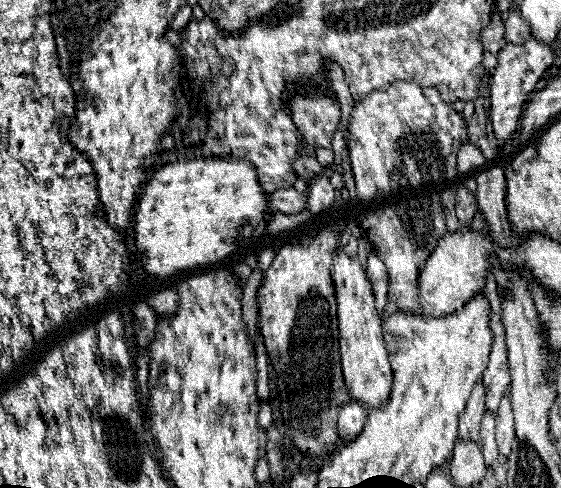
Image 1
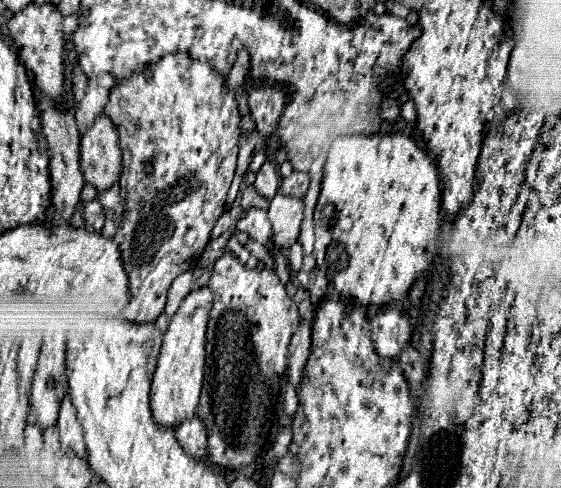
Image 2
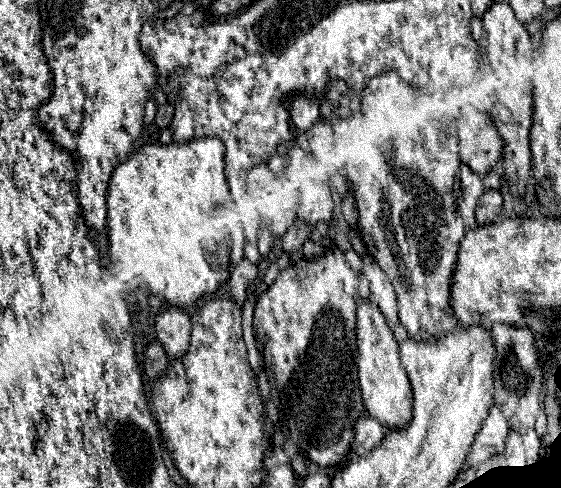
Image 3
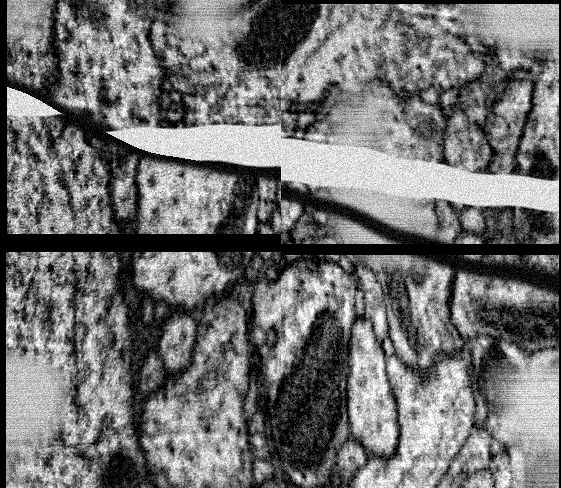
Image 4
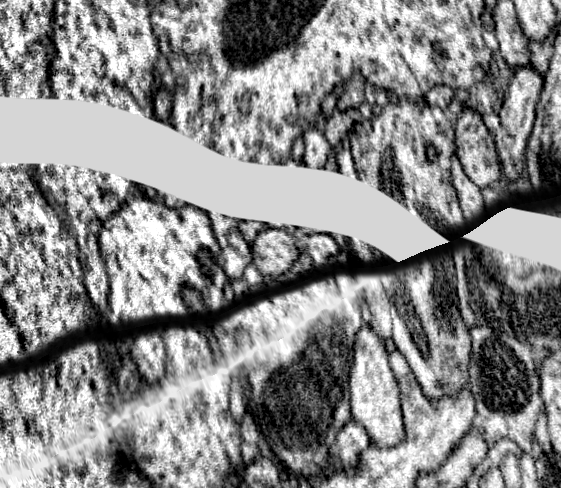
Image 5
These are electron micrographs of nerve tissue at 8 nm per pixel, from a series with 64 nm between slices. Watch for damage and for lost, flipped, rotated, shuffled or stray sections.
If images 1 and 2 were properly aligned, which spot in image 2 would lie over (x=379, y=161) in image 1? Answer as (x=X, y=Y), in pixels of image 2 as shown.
(x=211, y=152)

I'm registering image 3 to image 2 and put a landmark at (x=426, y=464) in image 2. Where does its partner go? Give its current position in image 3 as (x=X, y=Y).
(x=148, y=458)

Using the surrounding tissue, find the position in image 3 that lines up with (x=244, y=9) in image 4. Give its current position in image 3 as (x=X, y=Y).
(x=232, y=8)

